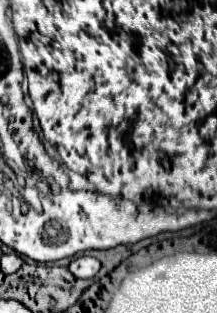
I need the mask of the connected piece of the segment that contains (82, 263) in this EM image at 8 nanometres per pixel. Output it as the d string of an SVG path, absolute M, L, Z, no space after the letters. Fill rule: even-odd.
M79 256L69 264L71 274L77 278L93 278L99 272L99 268L101 268L101 262L93 256Z

